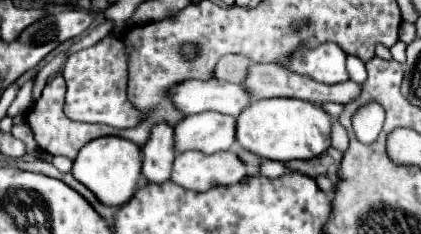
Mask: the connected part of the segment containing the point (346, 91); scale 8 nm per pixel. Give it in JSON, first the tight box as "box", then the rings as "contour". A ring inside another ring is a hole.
{"box":[244,64,361,104],"contour":[[[252,64],[250,68],[250,74],[244,82],[244,86],[252,92],[254,98],[302,98],[302,100],[308,100],[308,102],[314,102],[314,104],[324,104],[328,102],[346,104],[357,98],[361,93],[361,85],[351,80],[346,82],[326,85],[312,80],[310,76],[302,76],[302,74],[296,74],[280,64]]]}

